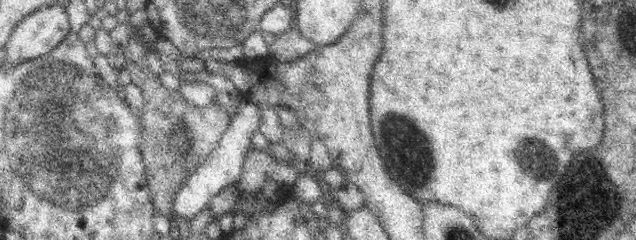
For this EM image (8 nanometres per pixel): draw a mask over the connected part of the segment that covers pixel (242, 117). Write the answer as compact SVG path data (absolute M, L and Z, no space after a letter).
M243 99L237 108L236 115L231 118L227 129L223 132L219 147L206 157L206 160L190 175L190 178L178 190L178 194L174 196L174 211L178 218L189 222L199 212L209 208L213 198L240 180L246 153L248 148L252 148L250 137L258 133L259 121L258 105Z

